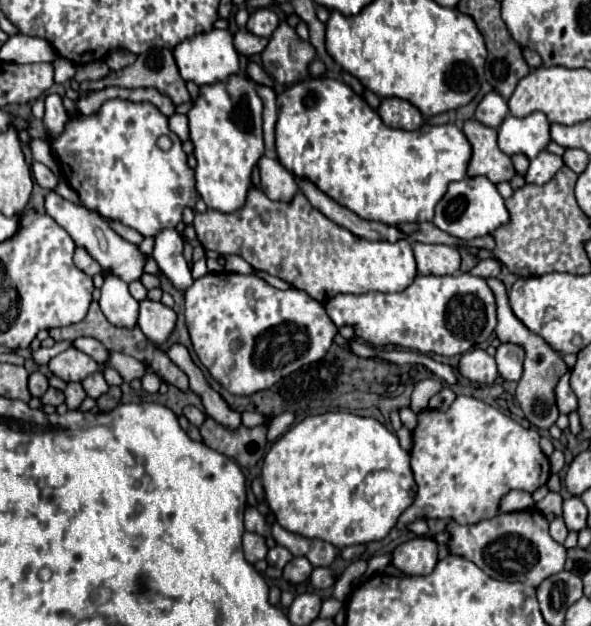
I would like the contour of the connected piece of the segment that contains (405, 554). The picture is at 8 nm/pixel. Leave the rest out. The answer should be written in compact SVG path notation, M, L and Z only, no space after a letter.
M411 539L393 551L393 565L405 575L429 575L437 561L437 543L433 539Z

